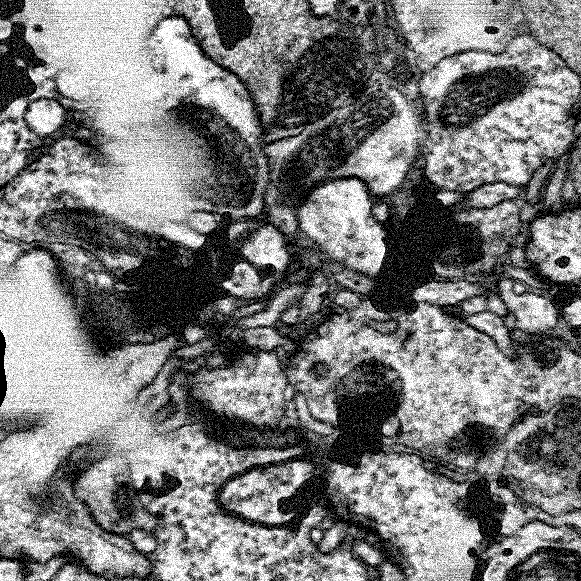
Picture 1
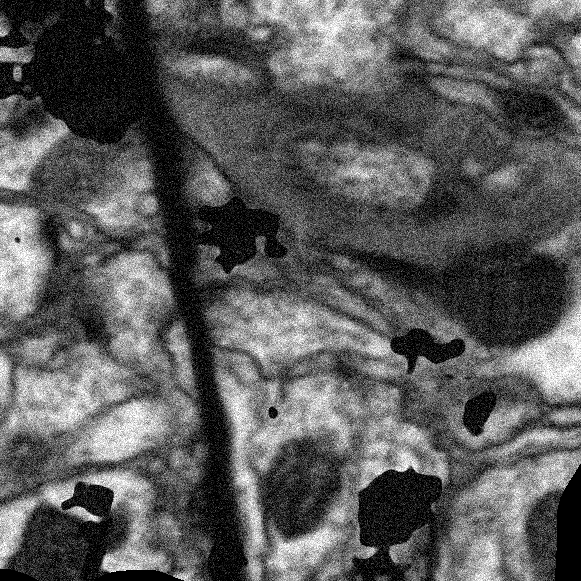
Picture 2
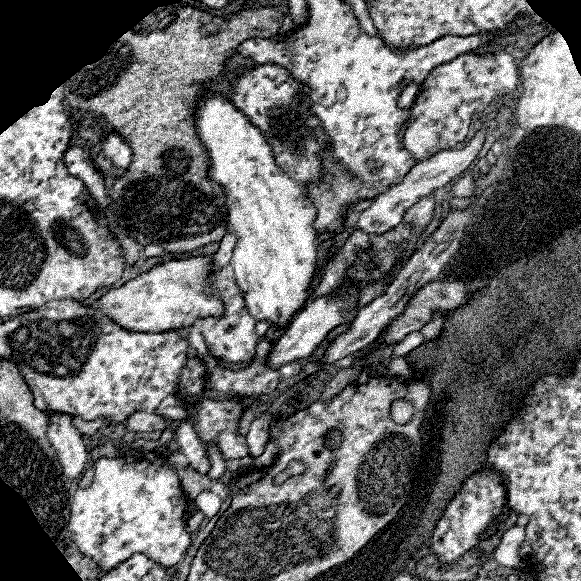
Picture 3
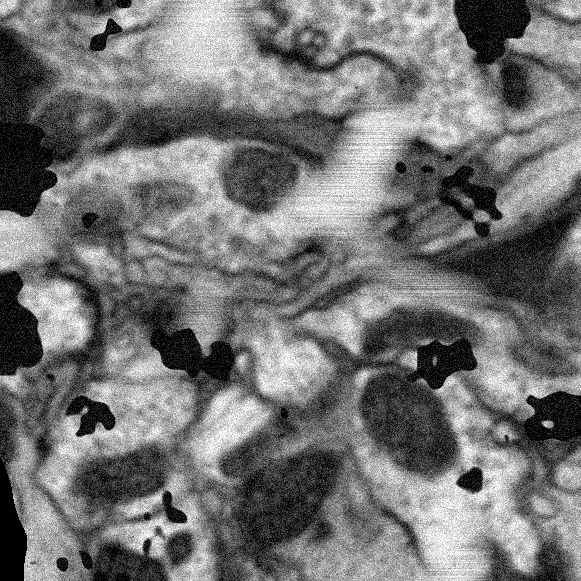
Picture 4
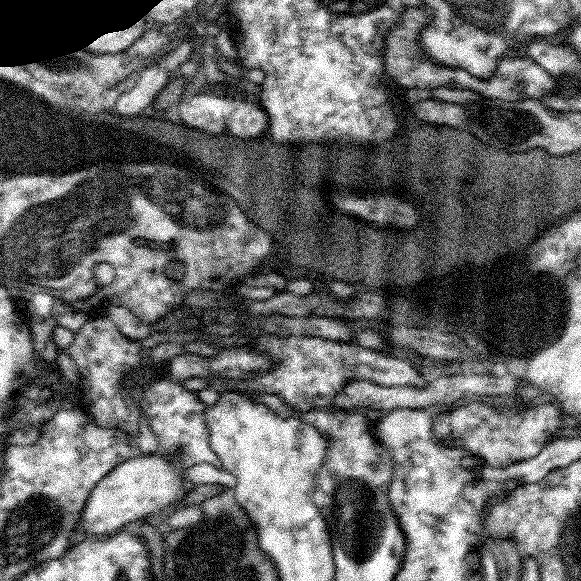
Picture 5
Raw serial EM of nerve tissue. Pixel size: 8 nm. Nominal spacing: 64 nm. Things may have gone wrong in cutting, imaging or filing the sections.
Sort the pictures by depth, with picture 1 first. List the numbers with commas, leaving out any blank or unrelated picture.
1, 4, 3, 5, 2

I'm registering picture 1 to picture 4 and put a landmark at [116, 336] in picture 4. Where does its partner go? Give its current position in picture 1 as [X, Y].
[506, 230]

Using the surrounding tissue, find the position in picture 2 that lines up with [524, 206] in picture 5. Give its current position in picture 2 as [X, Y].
[531, 191]

